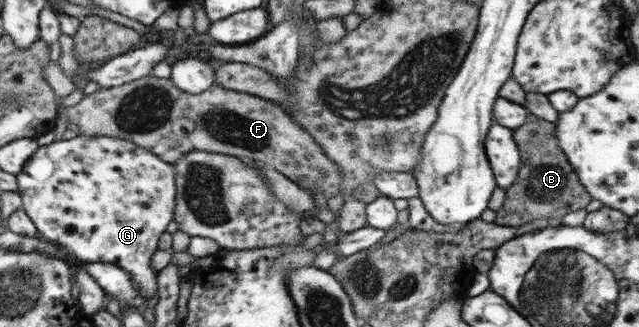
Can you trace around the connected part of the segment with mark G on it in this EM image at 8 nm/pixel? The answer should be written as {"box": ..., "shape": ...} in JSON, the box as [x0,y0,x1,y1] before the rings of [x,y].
{"box":[16,135,176,303],"shape":[[[79,135],[67,141],[54,141],[38,147],[16,175],[21,208],[31,218],[45,239],[66,247],[71,255],[86,263],[112,263],[132,275],[136,288],[146,303],[158,291],[158,281],[151,268],[151,256],[167,225],[174,220],[176,185],[174,164],[159,159],[154,152],[135,143],[113,137]]]}

